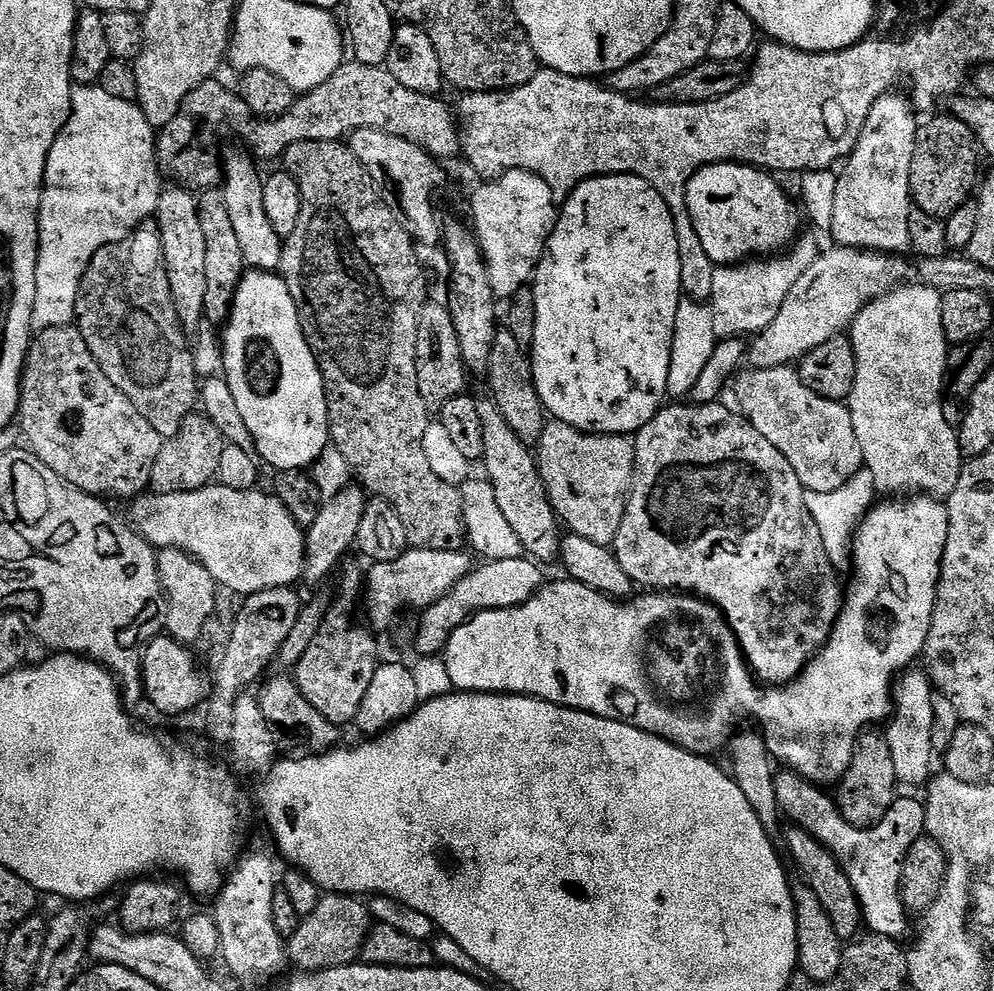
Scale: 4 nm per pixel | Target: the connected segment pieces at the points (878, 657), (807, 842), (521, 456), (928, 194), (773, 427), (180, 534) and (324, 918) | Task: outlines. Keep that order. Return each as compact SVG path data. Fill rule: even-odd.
M916 494L911 498L888 498L885 500L888 500L885 504L877 503L869 508L853 535L850 564L851 567L856 567L856 577L853 578L852 585L849 588L847 585L846 591L843 593L840 617L833 624L832 631L828 633L828 641L804 665L803 672L783 686L761 686L757 683L748 667L748 661L740 651L740 643L736 640L736 635L732 632L728 621L725 620L723 612L715 604L710 604L698 596L675 590L648 590L643 593L645 596L636 594L621 602L619 599L604 595L603 592L595 592L590 586L571 578L556 580L553 584L552 581L545 583L544 587L537 589L524 604L513 608L495 608L489 612L477 612L475 616L470 616L464 624L458 625L450 634L448 645L444 647L442 653L444 668L448 671L448 680L452 683L453 689L462 692L495 692L517 696L537 696L539 700L554 702L562 705L563 708L578 708L581 712L589 712L607 720L617 720L623 724L629 724L652 736L668 740L679 748L685 748L687 752L697 754L712 754L708 752L716 752L719 748L721 751L733 735L734 729L737 727L737 725L735 726L736 719L739 718L741 712L742 715L756 720L757 726L755 725L755 727L773 761L780 763L781 760L784 763L781 765L787 766L800 776L805 776L817 786L835 785L848 769L848 763L860 733L869 726L875 725L872 724L875 720L887 721L889 719L894 708L894 681L898 674L903 673L909 666L915 665L912 663L918 660L923 653L924 643L930 634L930 622L936 605L936 587L940 581L940 563L944 557L944 547L948 537L948 510L939 499Z
M795 826L786 828L783 829L783 832L785 831L784 844L788 847L789 857L787 856L787 859L789 861L792 859L796 863L797 870L804 875L803 883L810 890L814 890L818 902L822 902L822 910L826 910L826 914L841 941L851 941L861 931L859 928L862 928L862 917L860 903L854 894L854 888L850 886L850 880L846 878L846 874L842 870L842 866L836 861L836 856L831 850L825 844L818 842L806 830Z
M482 398L476 400L478 418L482 418L482 442L484 455L482 465L488 473L486 479L492 485L494 498L498 498L498 506L506 522L514 529L514 534L522 542L525 553L537 561L555 561L560 555L561 537L556 536L558 517L552 505L548 503L548 492L540 477L540 466L535 455L530 453L529 445L520 441L518 434L510 430L510 422L498 410L495 400Z
M951 114L933 115L928 125L917 127L916 145L910 162L911 203L931 216L943 215L959 207L968 192L968 183L976 172L978 146L973 134ZM945 211L945 212L944 212Z
M792 366L749 367L747 371L741 371L734 380L740 412L766 442L778 446L807 491L831 492L853 473L861 471L864 455L854 434L847 403L814 394Z
M213 482L207 488L193 492L156 492L152 496L141 494L131 501L130 523L157 549L181 548L183 552L189 552L195 560L202 562L202 566L206 566L221 589L229 588L245 597L258 590L277 587L276 576L289 576L290 579L299 581L305 564L305 533L301 525L294 522L277 496L260 491L228 488Z
M351 894L321 895L318 906L301 919L298 930L287 937L286 956L297 964L300 972L320 972L323 968L337 968L343 964L355 964L360 951L372 931L374 921L363 899Z

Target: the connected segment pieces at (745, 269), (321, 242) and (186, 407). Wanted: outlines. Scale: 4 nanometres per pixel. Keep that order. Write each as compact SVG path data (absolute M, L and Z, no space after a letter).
M756 259L751 262L737 262L731 266L720 266L713 271L710 307L717 333L755 334L770 326L786 294L792 289L792 283L800 276L801 269L796 268L792 260Z
M300 140L294 146L290 146L282 157L287 175L293 176L300 183L300 198L302 210L296 219L296 229L287 237L280 257L279 275L283 276L286 286L296 303L300 325L304 331L306 342L310 350L316 356L316 361L322 374L322 382L326 390L326 402L328 403L328 431L334 447L341 452L342 458L348 464L349 473L356 476L361 485L373 497L383 497L388 500L390 506L402 520L408 535L408 543L414 548L433 548L440 550L445 548L459 549L465 539L464 530L464 503L460 497L460 489L455 484L442 482L434 470L430 470L430 462L426 459L426 450L422 450L422 437L426 426L430 423L430 406L422 398L418 390L418 374L416 373L416 309L418 302L425 299L424 291L428 288L428 280L424 277L424 268L420 265L420 256L417 245L404 229L404 221L394 211L392 205L384 201L379 188L369 180L362 162L354 158L347 143L338 140Z
M144 226L115 244L98 249L84 270L80 288L76 292L75 327L79 328L90 354L102 366L102 374L134 402L138 414L162 434L171 434L180 421L193 411L198 400L198 375L192 361L186 328L175 312L171 300L170 283L163 264L160 238L151 227Z

